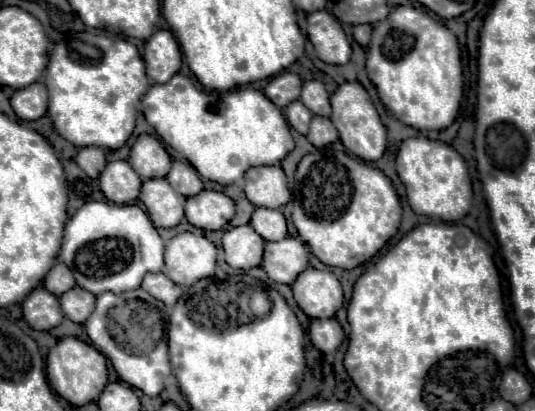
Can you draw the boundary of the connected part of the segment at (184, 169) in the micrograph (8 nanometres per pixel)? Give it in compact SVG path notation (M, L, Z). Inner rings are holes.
M176 160L172 164L172 170L168 172L166 180L172 184L172 188L176 192L180 192L182 196L196 196L204 186L202 186L202 180L200 176L196 174L196 168L188 162L182 162L182 160Z

